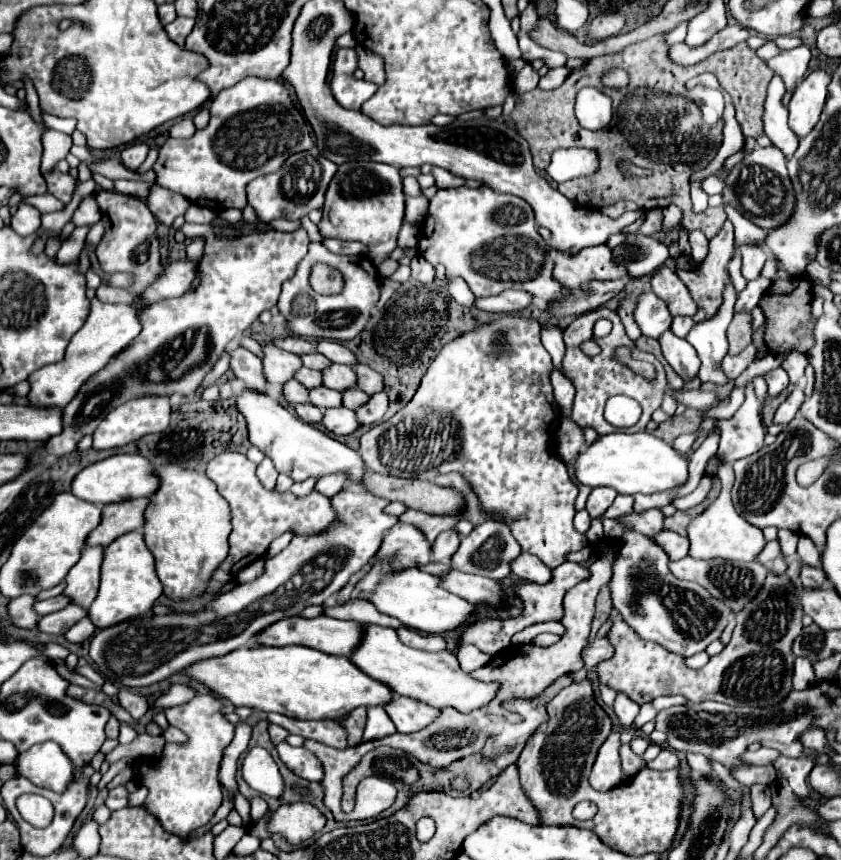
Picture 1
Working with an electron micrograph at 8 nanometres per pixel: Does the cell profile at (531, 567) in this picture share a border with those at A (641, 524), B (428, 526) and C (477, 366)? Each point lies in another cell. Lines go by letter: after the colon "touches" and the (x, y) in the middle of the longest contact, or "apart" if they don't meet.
A: apart
B: apart
C: touches (539, 558)

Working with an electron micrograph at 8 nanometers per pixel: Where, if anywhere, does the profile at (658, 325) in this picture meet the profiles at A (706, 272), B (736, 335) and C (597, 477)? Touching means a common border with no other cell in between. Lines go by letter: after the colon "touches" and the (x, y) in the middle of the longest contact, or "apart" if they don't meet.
A: apart
B: apart
C: apart

